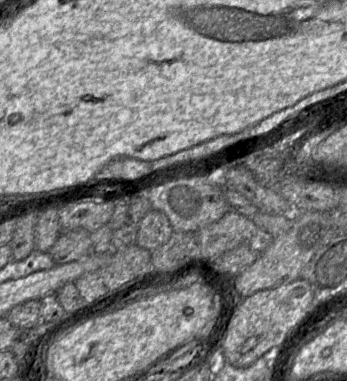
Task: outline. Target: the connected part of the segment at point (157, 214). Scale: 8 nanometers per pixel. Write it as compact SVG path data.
M151 210L139 223L135 244L154 251L166 244L174 231L168 217L161 211Z

